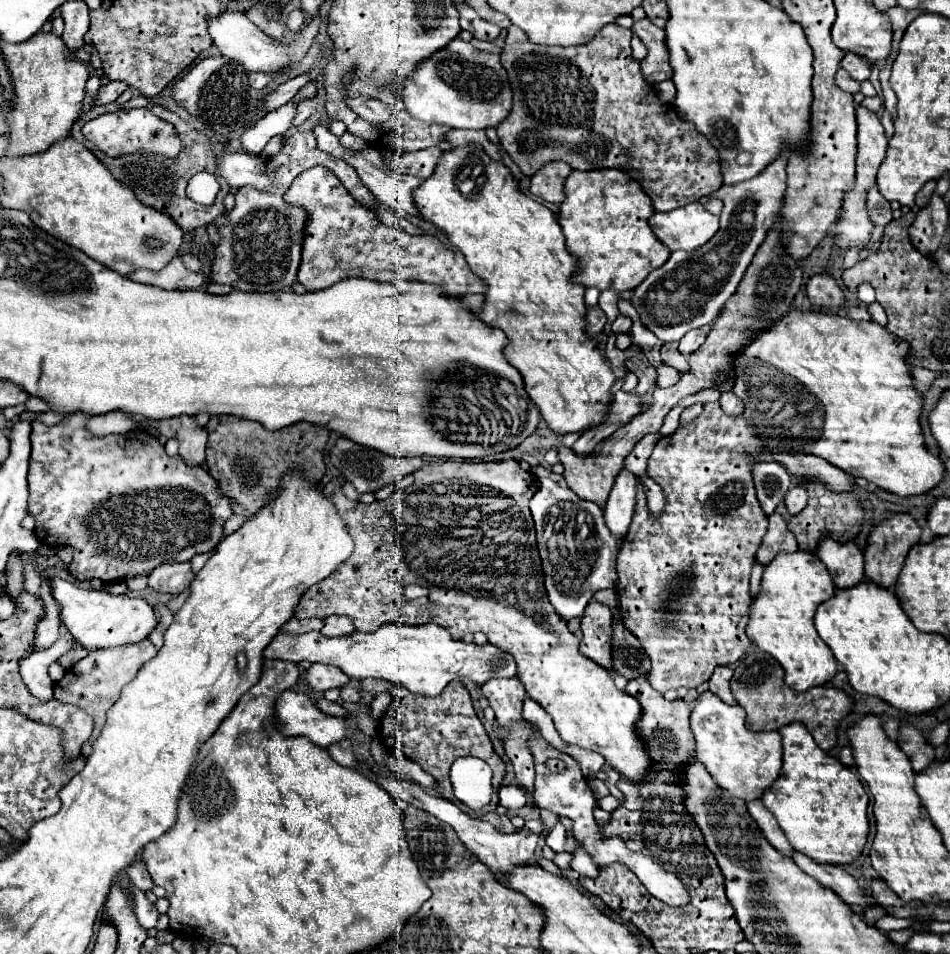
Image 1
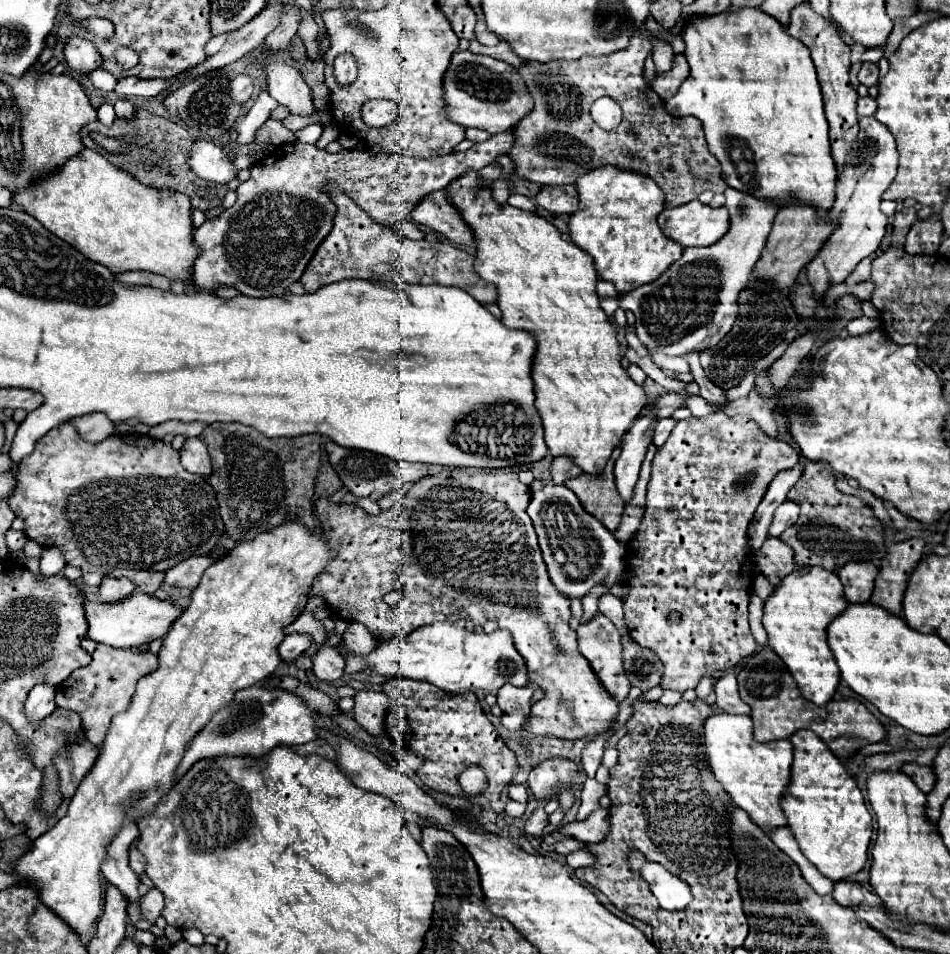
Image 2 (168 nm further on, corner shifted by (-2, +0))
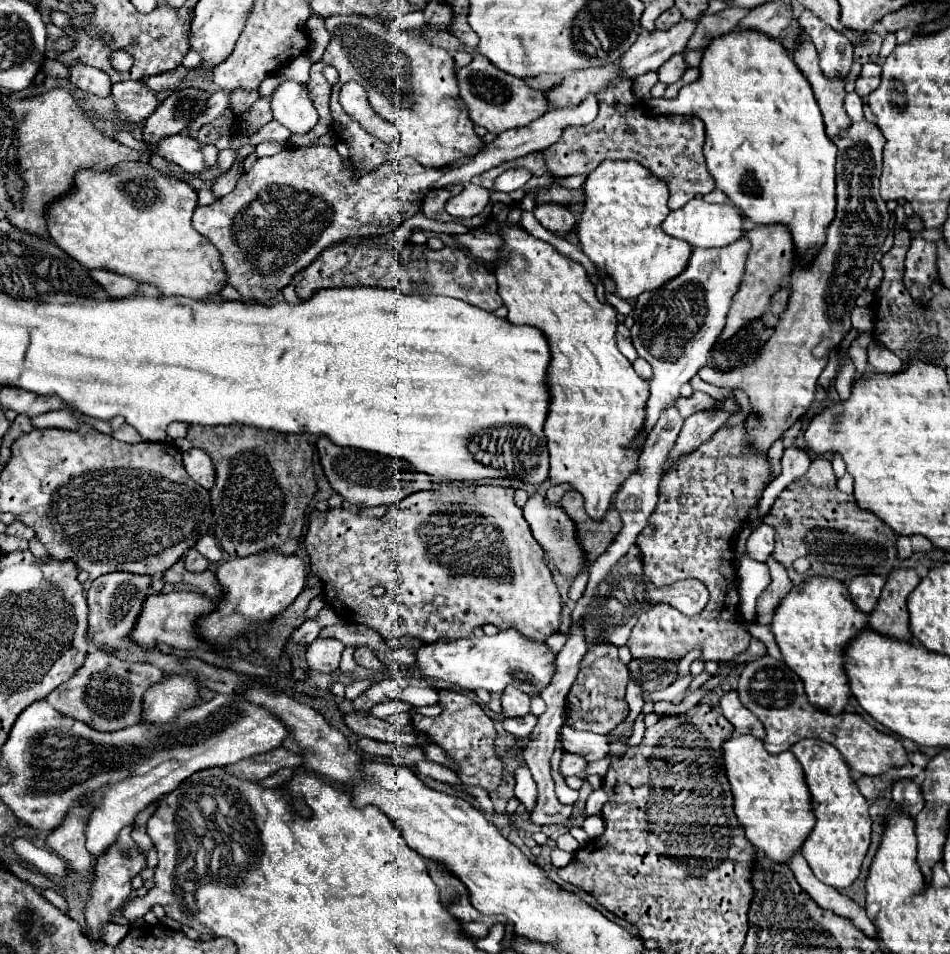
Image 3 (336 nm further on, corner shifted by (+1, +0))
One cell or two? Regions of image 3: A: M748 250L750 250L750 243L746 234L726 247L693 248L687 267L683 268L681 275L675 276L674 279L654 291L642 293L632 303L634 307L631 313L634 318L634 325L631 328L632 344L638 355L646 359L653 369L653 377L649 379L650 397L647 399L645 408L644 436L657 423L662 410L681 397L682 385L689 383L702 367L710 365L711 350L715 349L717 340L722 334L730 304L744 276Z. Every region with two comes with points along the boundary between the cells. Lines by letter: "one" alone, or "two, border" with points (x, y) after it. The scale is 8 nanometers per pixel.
A: one

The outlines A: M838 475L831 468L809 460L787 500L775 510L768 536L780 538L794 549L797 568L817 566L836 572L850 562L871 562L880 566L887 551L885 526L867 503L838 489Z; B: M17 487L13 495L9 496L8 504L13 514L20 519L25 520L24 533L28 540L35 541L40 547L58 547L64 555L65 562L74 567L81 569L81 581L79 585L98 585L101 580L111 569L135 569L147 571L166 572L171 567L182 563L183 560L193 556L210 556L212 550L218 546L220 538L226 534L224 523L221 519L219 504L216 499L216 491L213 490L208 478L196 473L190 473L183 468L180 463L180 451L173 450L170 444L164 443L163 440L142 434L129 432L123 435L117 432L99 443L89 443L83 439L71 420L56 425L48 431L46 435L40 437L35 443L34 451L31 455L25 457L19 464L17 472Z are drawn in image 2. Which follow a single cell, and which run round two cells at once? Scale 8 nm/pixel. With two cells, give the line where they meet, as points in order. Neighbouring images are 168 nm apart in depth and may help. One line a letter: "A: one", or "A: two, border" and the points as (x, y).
A: two, border (787, 500), (792, 500), (797, 504), (800, 509), (799, 516), (780, 537)
B: one

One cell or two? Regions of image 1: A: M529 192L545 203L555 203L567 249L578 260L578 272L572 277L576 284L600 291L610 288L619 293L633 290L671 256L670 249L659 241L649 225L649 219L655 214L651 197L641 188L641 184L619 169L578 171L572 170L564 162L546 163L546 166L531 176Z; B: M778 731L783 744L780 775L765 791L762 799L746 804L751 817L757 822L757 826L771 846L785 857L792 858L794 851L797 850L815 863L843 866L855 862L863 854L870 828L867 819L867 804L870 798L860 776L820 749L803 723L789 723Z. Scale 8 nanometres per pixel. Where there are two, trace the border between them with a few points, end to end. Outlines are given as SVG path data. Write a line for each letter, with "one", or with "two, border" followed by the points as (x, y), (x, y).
A: two, border (571, 169), (564, 182), (563, 190), (565, 197), (557, 207)
B: two, border (760, 799), (762, 804), (776, 818), (786, 839), (796, 849)

